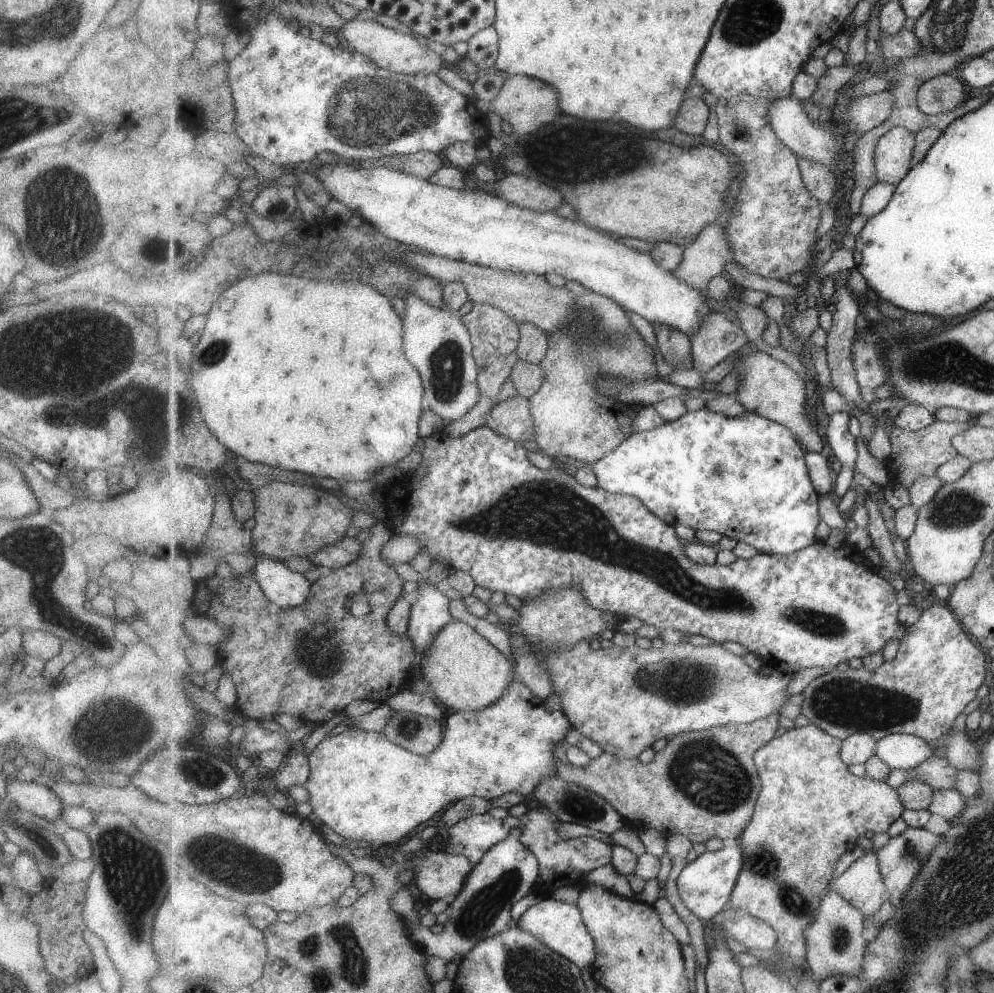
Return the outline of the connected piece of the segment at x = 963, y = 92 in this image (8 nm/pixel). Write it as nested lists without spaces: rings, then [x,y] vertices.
[[[957,74],[933,77],[923,82],[918,92],[918,105],[928,115],[954,111],[966,103],[969,86]]]

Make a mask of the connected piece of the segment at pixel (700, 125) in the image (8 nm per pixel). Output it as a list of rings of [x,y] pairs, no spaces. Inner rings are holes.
[[[689,97],[683,101],[673,128],[679,128],[681,132],[687,134],[701,136],[705,132],[709,114],[712,113],[712,108],[707,106],[700,97]]]

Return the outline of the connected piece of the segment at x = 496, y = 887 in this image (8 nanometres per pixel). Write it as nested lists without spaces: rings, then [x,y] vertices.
[[[516,834],[501,843],[497,843],[474,866],[466,883],[458,895],[449,900],[448,918],[439,935],[432,935],[429,927],[419,926],[410,929],[412,937],[423,946],[429,956],[439,956],[448,965],[452,960],[463,960],[481,941],[493,938],[508,929],[511,921],[511,908],[523,900],[531,888],[540,880],[540,864],[534,852],[531,852]]]

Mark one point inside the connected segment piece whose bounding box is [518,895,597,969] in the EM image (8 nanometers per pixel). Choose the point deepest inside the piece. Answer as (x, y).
(560, 925)

